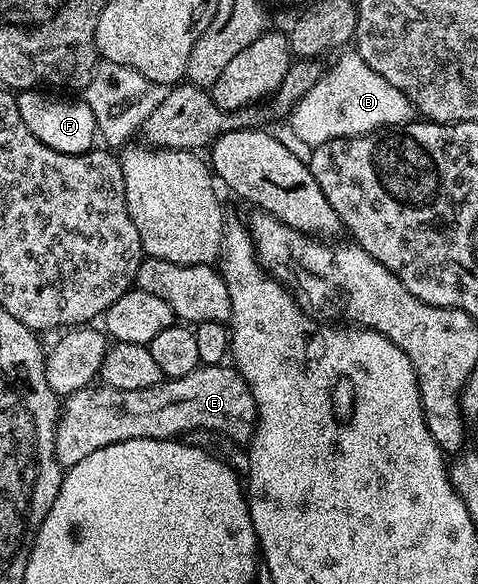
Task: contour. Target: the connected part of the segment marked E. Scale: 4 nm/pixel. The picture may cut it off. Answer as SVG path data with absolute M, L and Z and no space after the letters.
M200 364L193 372L189 372L189 376L169 378L153 388L114 390L102 384L92 384L62 399L59 426L55 429L55 459L59 461L60 466L66 468L77 464L77 460L85 460L85 456L97 452L97 448L105 448L109 444L138 438L178 439L180 436L187 436L190 430L216 430L232 443L247 444L255 433L256 421L255 401L251 389L231 364Z

